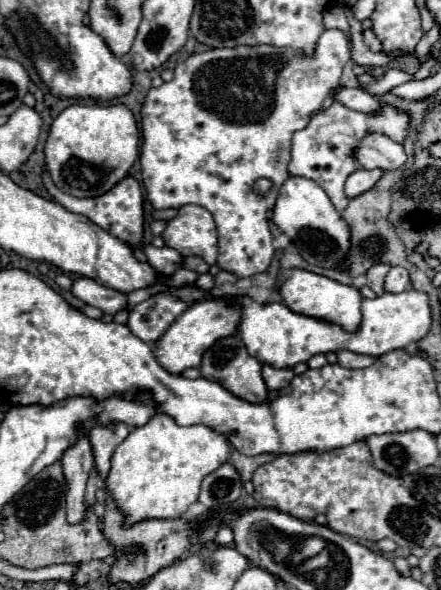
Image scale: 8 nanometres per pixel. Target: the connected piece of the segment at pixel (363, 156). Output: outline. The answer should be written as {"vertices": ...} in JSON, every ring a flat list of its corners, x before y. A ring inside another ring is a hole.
{"vertices":[[369,133,361,141,357,141,357,149,353,149,353,157,357,157,357,163,363,169,379,167,383,171,399,169,407,161,403,145,393,141,391,137,385,137,383,133]]}

